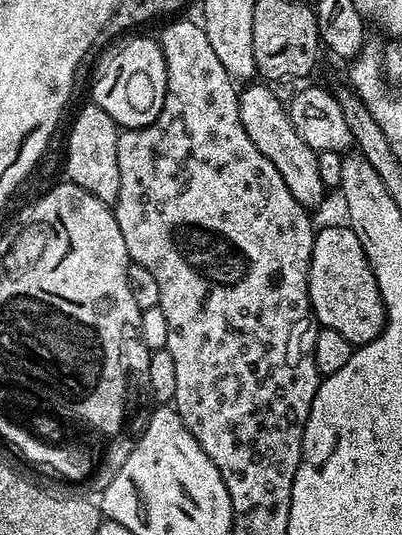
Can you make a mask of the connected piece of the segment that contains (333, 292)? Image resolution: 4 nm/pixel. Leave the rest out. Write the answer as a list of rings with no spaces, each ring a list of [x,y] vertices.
[[[341,224],[341,226],[324,226],[315,231],[312,239],[312,255],[310,256],[310,268],[308,269],[308,295],[310,296],[310,304],[312,305],[312,317],[323,329],[333,330],[334,332],[342,332],[343,338],[350,340],[353,348],[357,346],[365,346],[375,340],[379,334],[384,331],[384,301],[378,292],[378,280],[374,280],[374,272],[370,268],[370,264],[366,260],[366,252],[362,252],[362,244],[358,240],[358,236],[352,230],[351,226]]]

